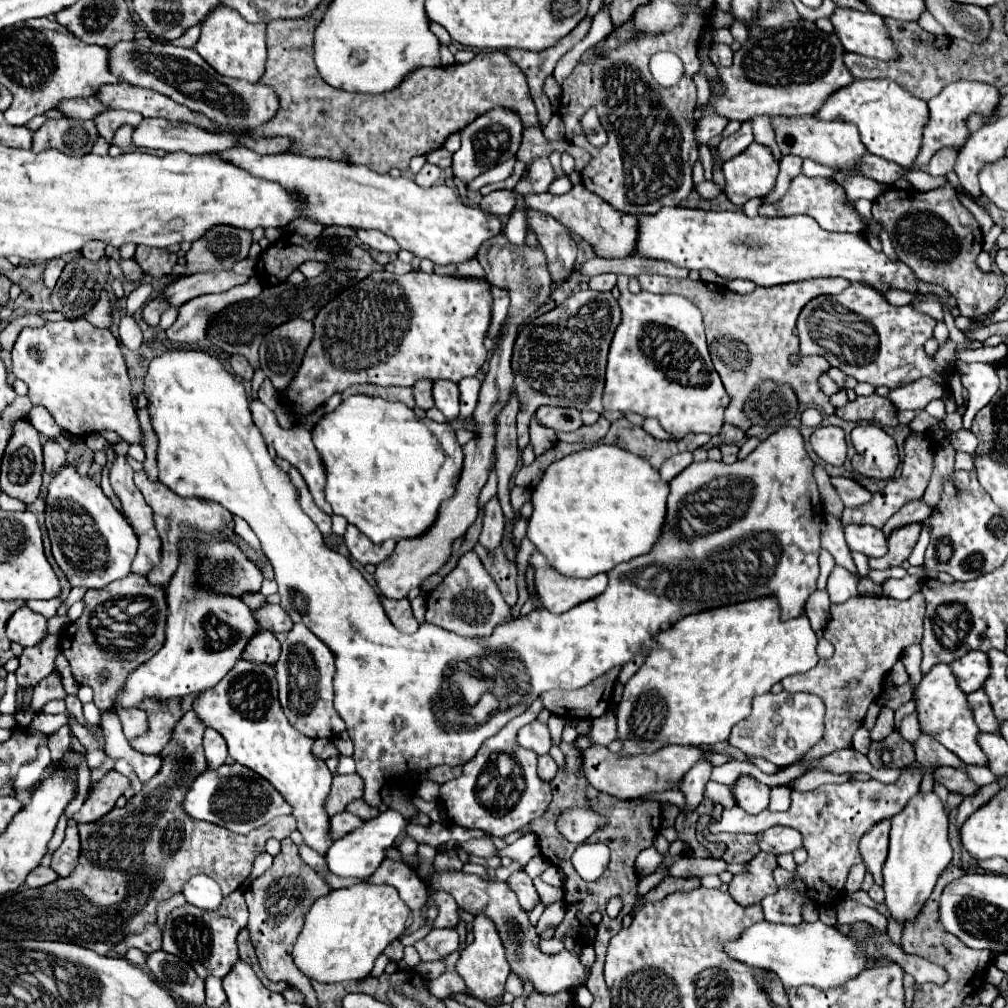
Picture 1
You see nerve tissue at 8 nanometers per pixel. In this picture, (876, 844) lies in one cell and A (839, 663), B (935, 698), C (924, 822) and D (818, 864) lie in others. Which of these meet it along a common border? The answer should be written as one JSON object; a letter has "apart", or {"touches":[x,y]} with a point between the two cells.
{"A":"apart","B":"apart","C":{"touches":[887,852]},"D":{"touches":[865,833]}}

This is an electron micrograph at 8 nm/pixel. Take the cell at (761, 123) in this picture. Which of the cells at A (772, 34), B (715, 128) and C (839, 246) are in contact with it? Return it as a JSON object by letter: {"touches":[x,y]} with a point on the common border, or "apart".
{"A":{"touches":[760,115]},"B":"apart","C":"apart"}

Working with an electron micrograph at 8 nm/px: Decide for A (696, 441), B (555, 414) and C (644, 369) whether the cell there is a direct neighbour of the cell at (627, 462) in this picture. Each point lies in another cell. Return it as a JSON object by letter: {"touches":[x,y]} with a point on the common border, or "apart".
{"A":{"touches":[632,452]},"B":"apart","C":"apart"}

